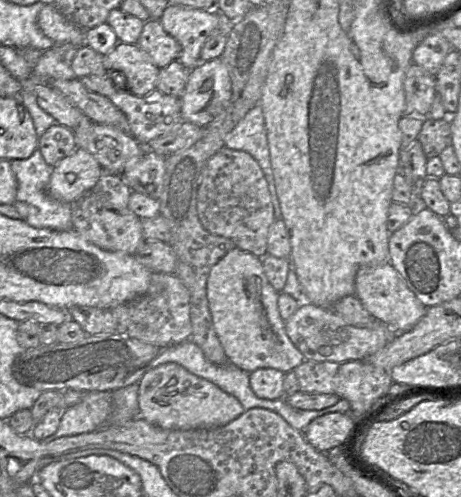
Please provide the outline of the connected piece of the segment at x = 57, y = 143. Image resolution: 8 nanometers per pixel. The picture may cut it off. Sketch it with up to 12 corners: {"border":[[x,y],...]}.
{"border":[[57,123],[38,140],[55,166],[77,148],[73,131]]}

